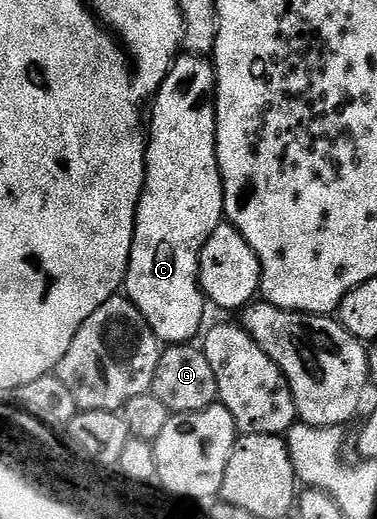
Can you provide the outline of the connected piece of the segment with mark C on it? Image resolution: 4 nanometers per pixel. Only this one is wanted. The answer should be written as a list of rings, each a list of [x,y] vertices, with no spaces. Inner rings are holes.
[[[181,53],[173,62],[166,80],[162,80],[162,84],[158,88],[158,92],[151,99],[152,102],[152,122],[146,126],[146,160],[144,161],[144,187],[142,188],[142,196],[140,203],[136,209],[136,227],[134,228],[134,240],[130,248],[130,260],[128,261],[128,271],[124,277],[123,293],[138,308],[138,312],[142,312],[142,316],[146,320],[146,324],[150,324],[150,328],[154,332],[154,336],[160,339],[164,344],[188,344],[193,341],[192,338],[196,333],[201,333],[204,322],[204,306],[206,307],[206,299],[204,291],[200,289],[200,253],[206,244],[206,240],[210,240],[210,236],[225,221],[224,217],[224,193],[222,192],[222,176],[218,168],[218,152],[216,151],[216,108],[214,105],[214,95],[216,92],[216,67],[212,65],[207,57],[199,54]]]

